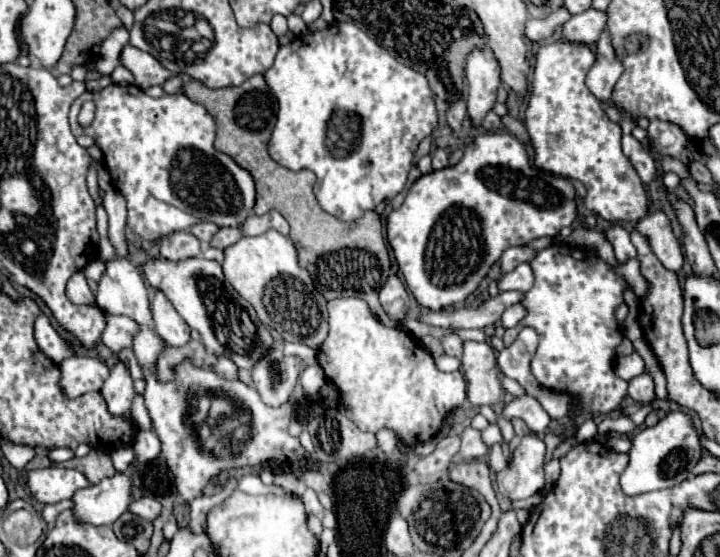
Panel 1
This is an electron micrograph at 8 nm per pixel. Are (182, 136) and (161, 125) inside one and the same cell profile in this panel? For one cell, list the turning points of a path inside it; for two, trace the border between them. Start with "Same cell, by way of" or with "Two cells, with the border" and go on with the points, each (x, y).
Same cell, by way of (171, 135)

